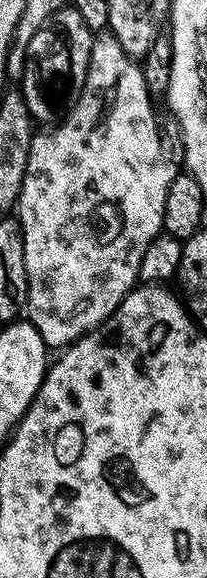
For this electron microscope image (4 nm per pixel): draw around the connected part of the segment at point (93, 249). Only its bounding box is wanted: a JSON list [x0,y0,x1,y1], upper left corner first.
[17,32,177,348]

